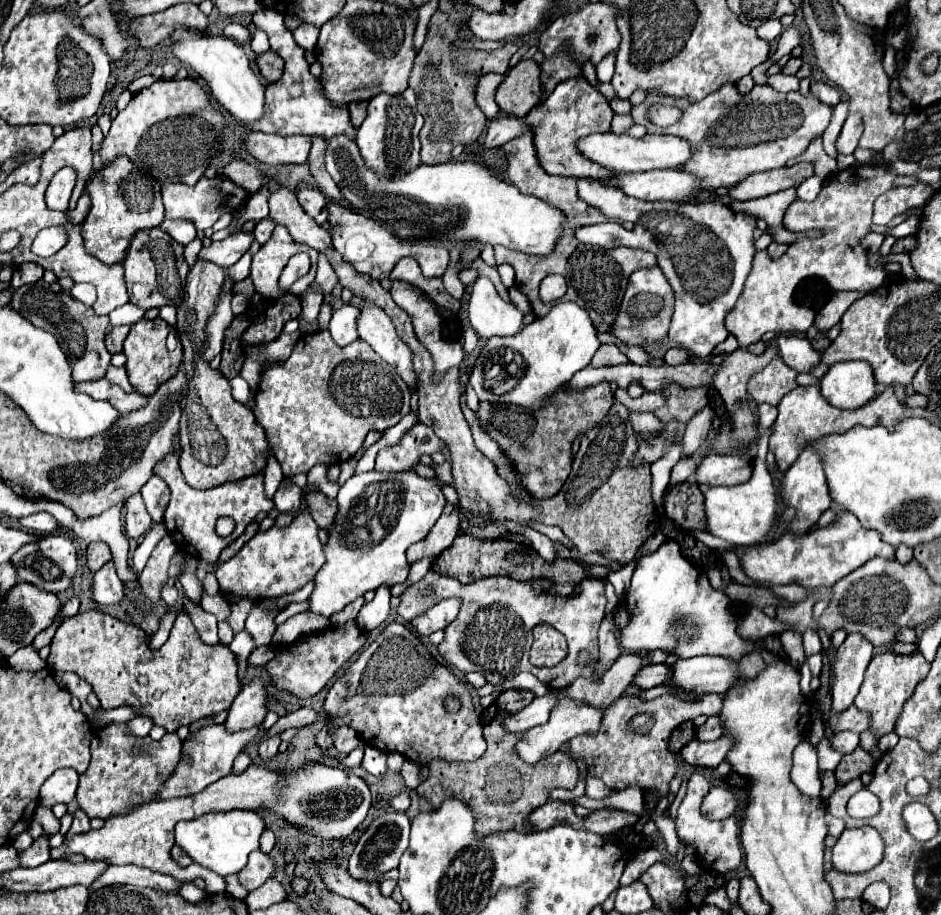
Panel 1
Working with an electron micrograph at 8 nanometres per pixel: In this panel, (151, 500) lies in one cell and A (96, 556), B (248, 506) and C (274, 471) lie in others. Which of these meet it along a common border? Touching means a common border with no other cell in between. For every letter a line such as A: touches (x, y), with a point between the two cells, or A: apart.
A: apart
B: touches (169, 496)
C: apart

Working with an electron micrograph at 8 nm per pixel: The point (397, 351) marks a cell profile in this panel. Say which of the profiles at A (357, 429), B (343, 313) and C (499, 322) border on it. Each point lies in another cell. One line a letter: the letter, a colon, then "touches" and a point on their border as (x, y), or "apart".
A: touches (387, 362)
B: touches (355, 323)
C: apart

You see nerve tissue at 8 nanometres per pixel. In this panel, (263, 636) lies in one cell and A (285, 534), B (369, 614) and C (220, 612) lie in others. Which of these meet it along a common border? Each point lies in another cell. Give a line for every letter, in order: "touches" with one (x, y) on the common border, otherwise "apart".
A: touches (249, 612)
B: apart
C: apart

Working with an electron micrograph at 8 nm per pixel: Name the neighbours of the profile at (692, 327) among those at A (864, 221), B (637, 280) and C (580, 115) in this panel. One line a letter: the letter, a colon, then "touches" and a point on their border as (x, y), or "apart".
A: touches (739, 296)
B: touches (674, 297)
C: touches (591, 178)

